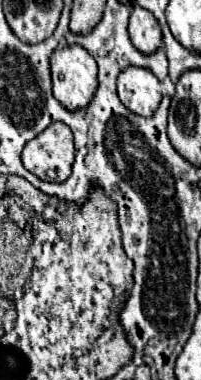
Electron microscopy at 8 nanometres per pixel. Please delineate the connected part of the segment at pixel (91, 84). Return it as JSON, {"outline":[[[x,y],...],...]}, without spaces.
{"outline":[[[73,43],[51,53],[51,81],[55,99],[67,109],[83,109],[97,89],[97,63],[81,45]]]}

